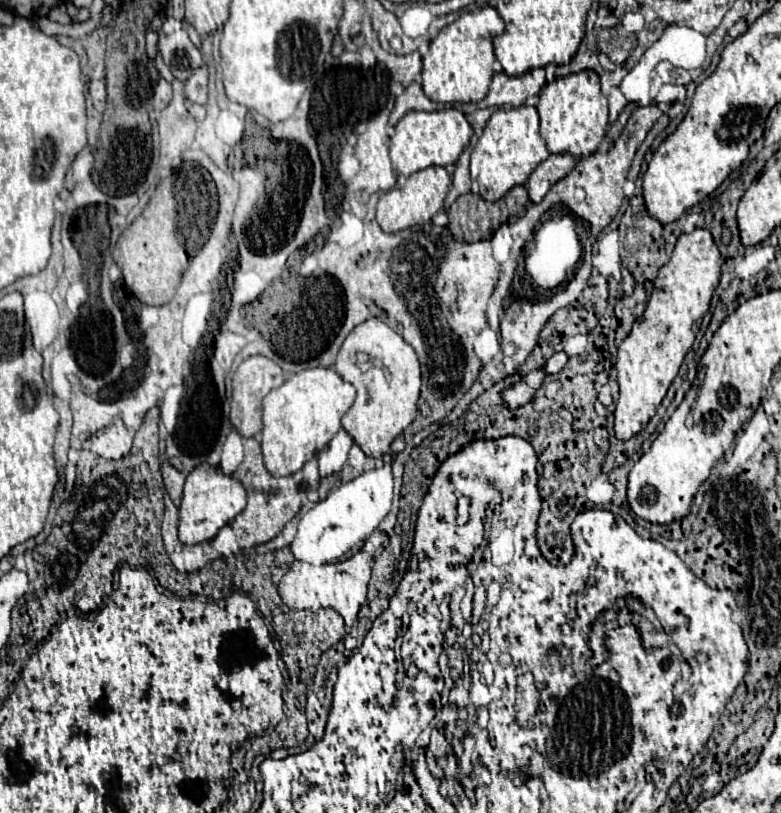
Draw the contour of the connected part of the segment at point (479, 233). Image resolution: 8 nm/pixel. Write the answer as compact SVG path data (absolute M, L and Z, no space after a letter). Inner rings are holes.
M477 194L461 196L449 210L449 230L459 242L489 240L499 226L501 208L481 200Z

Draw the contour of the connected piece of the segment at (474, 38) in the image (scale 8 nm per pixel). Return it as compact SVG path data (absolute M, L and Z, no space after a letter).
M485 6L477 12L461 14L453 24L445 26L433 40L427 56L423 58L423 92L429 100L439 104L481 102L493 78L493 46L491 36L501 34L505 24L499 12Z

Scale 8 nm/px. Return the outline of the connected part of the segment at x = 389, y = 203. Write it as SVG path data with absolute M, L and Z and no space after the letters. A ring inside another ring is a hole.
M429 166L421 172L415 172L405 180L405 186L385 192L377 202L377 222L383 232L399 232L415 224L427 224L443 208L443 200L449 192L451 176L441 166Z

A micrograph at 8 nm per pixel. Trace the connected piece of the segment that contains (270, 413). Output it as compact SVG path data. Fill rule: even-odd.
M311 368L293 374L283 386L269 392L263 398L263 442L261 442L263 460L269 474L279 478L301 470L337 434L337 430L341 428L341 418L353 406L353 400L355 400L355 388L345 380L341 380L341 376L333 368Z

